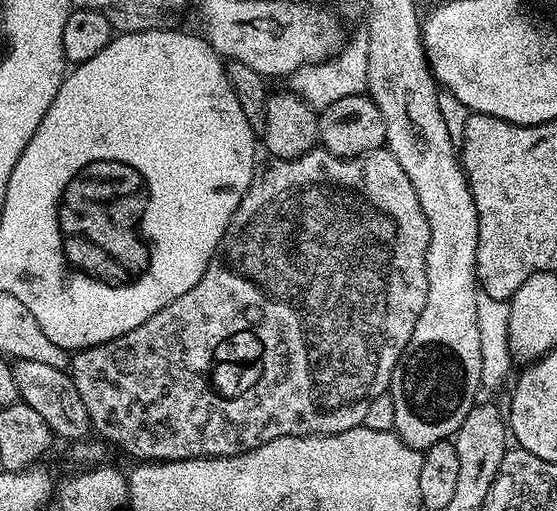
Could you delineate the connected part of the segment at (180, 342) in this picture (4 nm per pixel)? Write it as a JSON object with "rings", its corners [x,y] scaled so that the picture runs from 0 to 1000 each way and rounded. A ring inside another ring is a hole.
{"rings":[[[569,284],[558,295],[551,295],[542,307],[481,315],[476,327],[472,321],[460,341],[452,344],[445,376],[434,386],[434,393],[427,401],[427,409],[399,464],[391,487],[381,497],[381,509],[370,526],[370,534],[355,550],[355,558],[348,558],[348,566],[341,566],[341,573],[327,573],[327,581],[320,581],[320,589],[305,589],[305,597],[298,597],[298,605],[284,605],[284,613],[276,613],[276,620],[269,620],[269,628],[255,628],[255,636],[248,636],[248,644],[233,644],[233,652],[226,652],[219,659],[199,663],[183,675],[158,679],[154,685],[131,693],[122,728],[129,736],[135,759],[140,761],[142,775],[147,777],[147,789],[163,820],[167,841],[172,847],[178,845],[183,851],[180,855],[192,869],[199,871],[201,867],[223,885],[251,896],[246,900],[309,904],[312,900],[370,896],[399,898],[438,890],[445,883],[463,879],[474,867],[497,861],[499,855],[521,855],[522,851],[605,851],[616,843],[627,843],[648,834],[657,816],[657,800],[664,795],[664,785],[671,785],[671,777],[688,773],[698,763],[704,732],[707,730],[707,714],[715,714],[715,699],[729,683],[729,675],[743,652],[743,636],[750,636],[750,620],[758,613],[758,605],[765,605],[765,573],[768,571],[765,487],[770,476],[772,440],[765,432],[765,417],[758,417],[758,401],[750,393],[750,378],[743,378],[743,362],[736,362],[736,346],[729,346],[729,331],[722,331],[722,323],[715,323],[715,307],[707,307],[707,299],[684,292],[657,299],[650,307],[616,311],[614,307],[600,307],[600,299],[592,299]]]}

